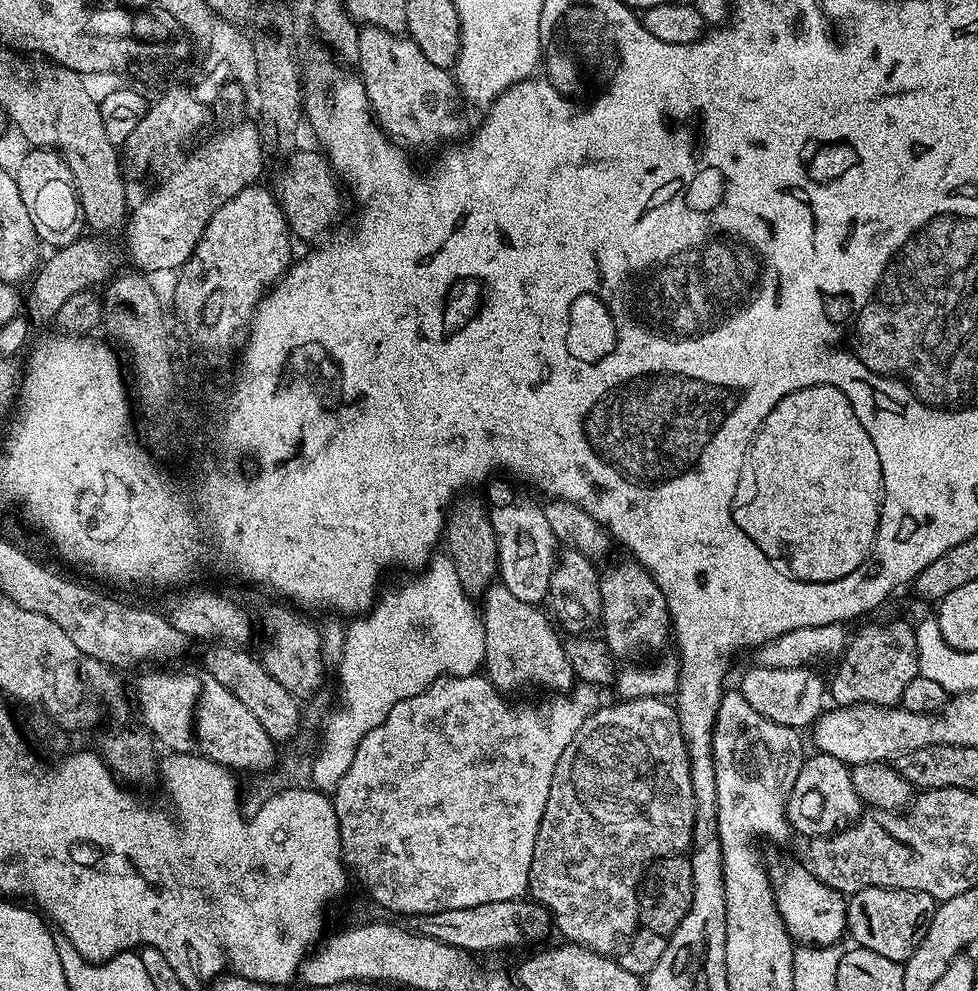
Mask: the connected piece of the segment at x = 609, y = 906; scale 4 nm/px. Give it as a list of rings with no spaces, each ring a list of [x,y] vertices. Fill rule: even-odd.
[[[647,696],[615,703],[610,708],[602,706],[590,718],[586,718],[578,734],[574,734],[570,746],[562,750],[562,758],[558,758],[558,766],[550,782],[550,796],[546,798],[546,810],[542,814],[542,822],[538,826],[538,836],[534,842],[534,856],[530,862],[528,879],[528,896],[550,913],[555,931],[557,933],[560,931],[567,943],[605,954],[615,953],[637,931],[640,924],[638,889],[642,879],[640,871],[643,870],[644,864],[651,865],[661,856],[687,853],[692,846],[692,827],[696,821],[694,786],[690,786],[690,758],[686,750],[686,742],[682,738],[682,726],[676,717],[675,707],[667,699],[659,696]]]

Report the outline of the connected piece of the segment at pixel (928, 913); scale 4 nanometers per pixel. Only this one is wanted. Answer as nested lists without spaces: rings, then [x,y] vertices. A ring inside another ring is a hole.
[[[867,888],[847,897],[847,935],[861,948],[904,963],[922,942],[938,902],[930,894],[897,888]]]

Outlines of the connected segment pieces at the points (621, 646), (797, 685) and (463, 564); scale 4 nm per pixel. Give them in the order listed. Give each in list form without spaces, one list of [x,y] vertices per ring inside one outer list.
[[[635,558],[627,559],[600,572],[600,624],[604,628],[602,639],[617,658],[648,656],[651,652],[660,652],[667,640],[669,643],[672,631],[672,619],[668,613],[666,598],[662,590],[658,590],[658,582],[654,582],[652,575]]]
[[[752,666],[752,669],[741,678],[738,690],[742,698],[746,698],[746,702],[750,702],[754,710],[758,710],[758,714],[770,718],[770,722],[802,730],[811,725],[826,708],[825,681],[823,684],[812,672],[815,671],[811,667],[774,670]]]
[[[461,494],[452,501],[446,512],[446,523],[442,533],[442,544],[446,554],[454,562],[454,570],[458,572],[458,582],[465,592],[473,598],[483,597],[486,589],[494,583],[498,576],[496,559],[498,558],[498,542],[494,534],[494,526],[488,517],[485,501],[476,496]]]

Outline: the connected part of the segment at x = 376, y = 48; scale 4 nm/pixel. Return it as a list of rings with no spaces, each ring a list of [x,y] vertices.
[[[365,25],[359,34],[358,74],[367,92],[373,116],[386,136],[412,146],[453,141],[463,130],[458,112],[459,88],[449,69],[430,62],[412,38]]]

